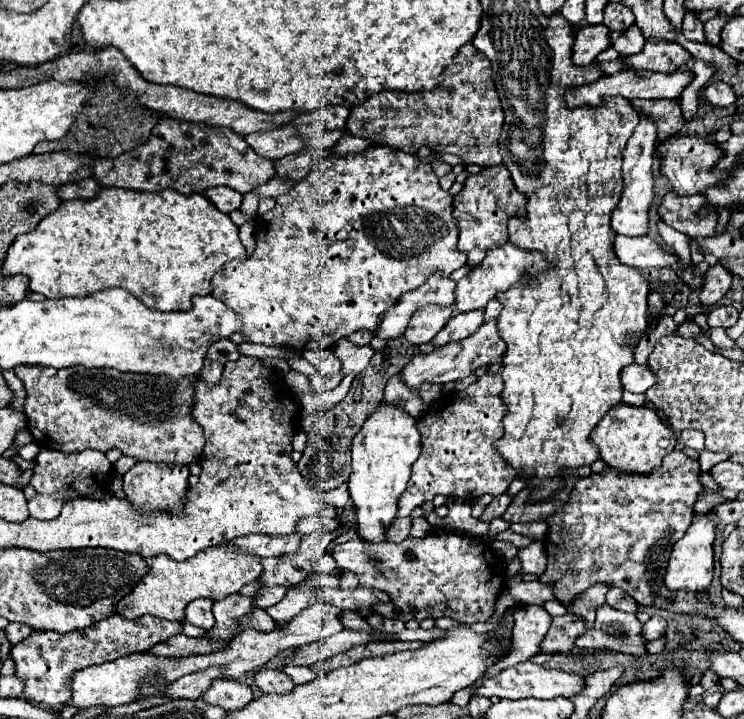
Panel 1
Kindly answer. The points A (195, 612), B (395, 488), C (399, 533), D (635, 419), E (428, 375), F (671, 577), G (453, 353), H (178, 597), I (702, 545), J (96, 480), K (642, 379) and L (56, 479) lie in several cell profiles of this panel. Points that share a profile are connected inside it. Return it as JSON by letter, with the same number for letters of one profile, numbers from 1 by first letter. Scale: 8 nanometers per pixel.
{"A":1,"B":2,"C":3,"D":4,"E":5,"F":6,"G":5,"H":7,"I":6,"J":8,"K":9,"L":8}

